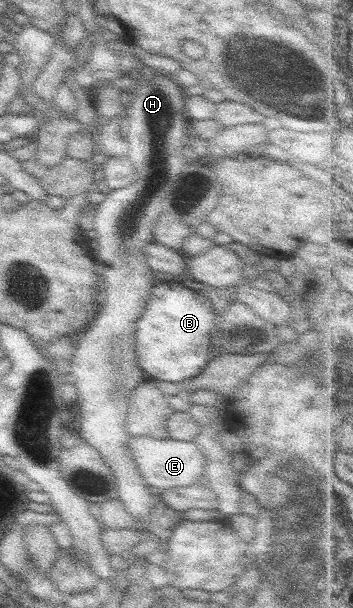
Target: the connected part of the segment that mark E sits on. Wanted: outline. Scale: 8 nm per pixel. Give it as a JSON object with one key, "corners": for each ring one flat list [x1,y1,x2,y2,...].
{"corners":[[137,436,130,437,127,443,140,476,152,491,161,492,170,488,185,487,192,482,200,482,196,478,202,478,200,474,203,474,205,458,193,441,182,442,172,440,170,437,159,439]]}

